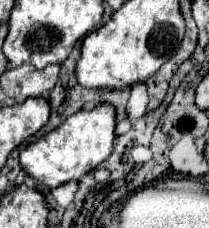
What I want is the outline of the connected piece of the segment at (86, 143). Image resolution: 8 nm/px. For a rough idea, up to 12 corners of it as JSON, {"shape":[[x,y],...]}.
{"shape":[[82,108],[20,164],[56,188],[112,154],[116,108]]}

